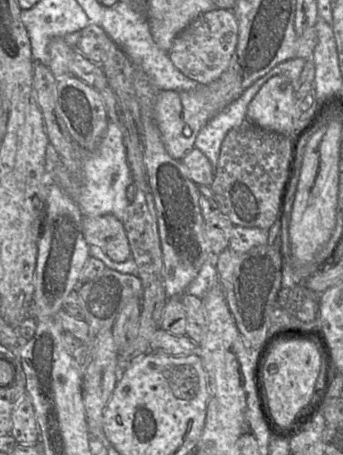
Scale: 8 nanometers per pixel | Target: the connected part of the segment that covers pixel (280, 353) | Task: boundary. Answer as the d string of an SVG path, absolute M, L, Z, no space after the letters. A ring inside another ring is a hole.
M285 339L271 349L263 367L263 382L273 418L288 425L312 399L324 366L321 346L306 339Z

